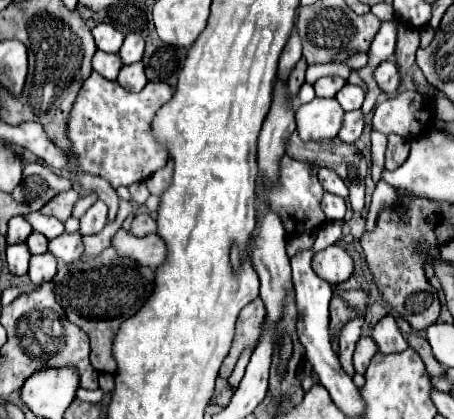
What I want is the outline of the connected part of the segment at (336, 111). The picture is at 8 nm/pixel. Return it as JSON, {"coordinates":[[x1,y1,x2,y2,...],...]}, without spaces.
{"coordinates":[[312,99,296,111,296,129,304,141,332,139,344,121,344,109,336,99]]}

